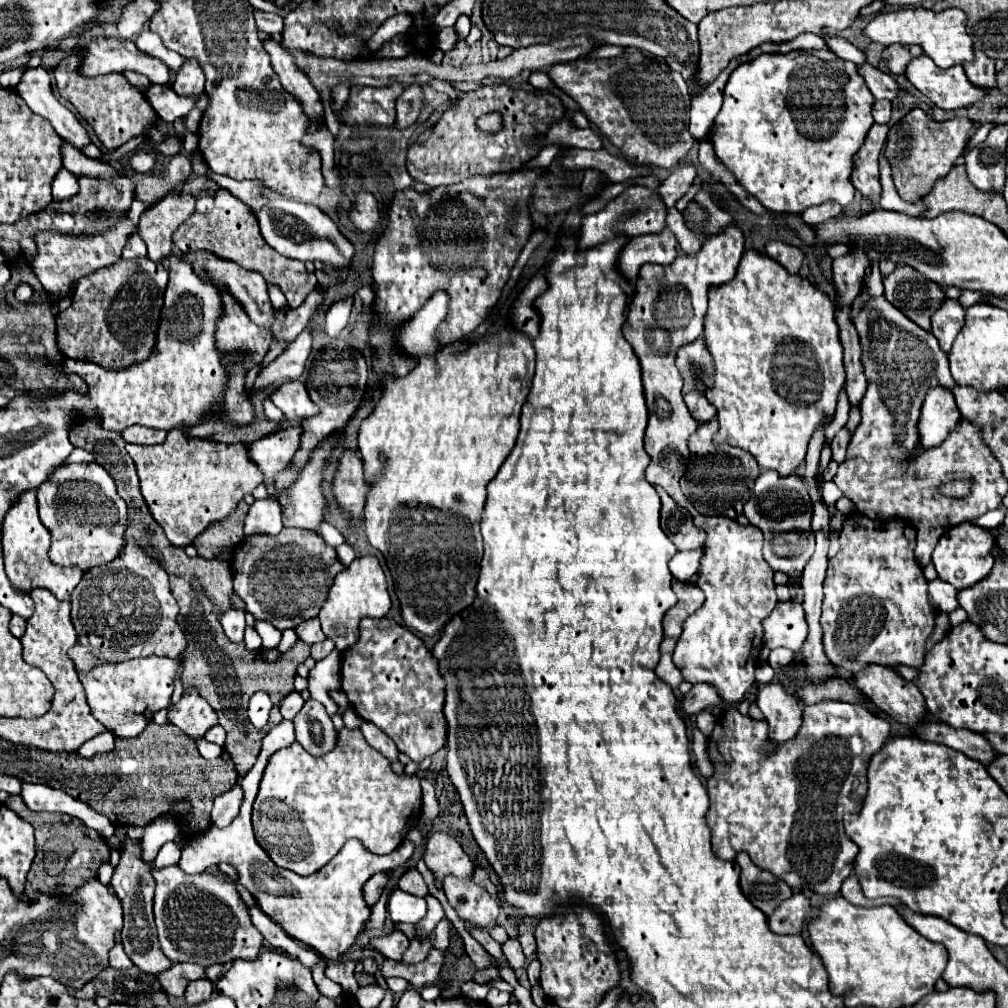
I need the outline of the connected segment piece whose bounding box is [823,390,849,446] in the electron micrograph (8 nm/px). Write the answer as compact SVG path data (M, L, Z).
M841 390L841 398L837 402L837 412L835 412L835 418L831 420L831 424L825 428L825 446L831 442L831 438L847 424L847 418L849 418L849 402L845 400L845 390Z

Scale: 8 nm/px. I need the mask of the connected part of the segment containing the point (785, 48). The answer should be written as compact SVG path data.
M801 34L801 36L793 38L791 42L781 42L781 44L761 44L761 46L757 46L757 48L753 48L749 54L745 54L745 56L733 60L733 64L727 68L727 72L719 74L717 80L729 80L729 74L733 72L735 64L753 60L753 58L759 56L759 54L767 54L767 52L781 52L781 54L787 54L787 52L793 52L793 50L813 50L813 48L817 48L817 50L819 50L819 48L827 50L827 44L825 44L825 40L823 40L821 36L817 36L817 34Z

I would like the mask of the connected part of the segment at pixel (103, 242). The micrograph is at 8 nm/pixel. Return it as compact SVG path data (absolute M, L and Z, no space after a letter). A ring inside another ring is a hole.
M127 212L111 226L107 232L95 234L95 236L73 236L73 234L61 234L61 232L39 232L35 234L35 244L37 244L37 254L31 260L31 268L39 282L43 284L45 292L55 298L55 302L71 296L75 284L87 276L97 272L99 268L111 266L121 258L121 252L125 248L125 242L129 240L131 234L137 232L137 224L129 220Z

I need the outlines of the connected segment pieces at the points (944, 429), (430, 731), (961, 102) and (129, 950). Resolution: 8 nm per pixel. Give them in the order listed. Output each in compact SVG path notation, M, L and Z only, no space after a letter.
M941 386L929 390L919 420L919 434L921 434L923 448L941 444L947 438L947 434L957 426L959 420L961 414L957 410L951 390Z
M363 618L359 624L359 640L341 652L341 690L347 694L351 708L367 722L381 728L413 762L423 762L445 746L447 720L443 714L445 680L439 674L437 658L425 648L423 640L391 618Z
M925 54L907 64L905 76L921 94L943 110L965 108L985 96L985 90L977 90L971 82L967 82L963 66L941 70Z
M127 840L125 852L121 854L121 862L113 872L111 888L121 898L121 904L123 904L125 926L121 930L121 940L123 940L123 946L125 946L125 954L131 958L131 962L137 968L141 968L149 974L161 974L173 962L161 952L161 944L159 944L159 938L157 938L157 928L155 928L155 920L153 920L155 882L153 882L153 876L151 876L151 864L145 864L141 860L141 848L135 846L131 840Z

